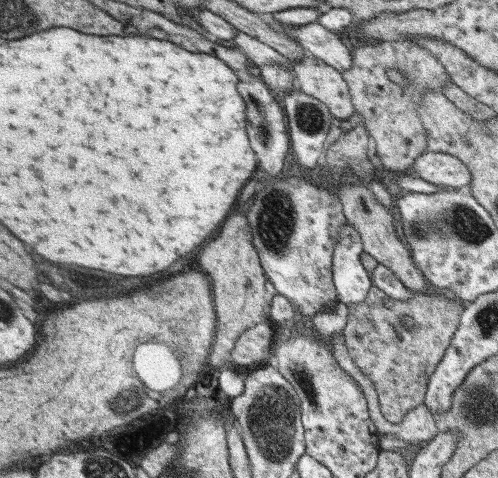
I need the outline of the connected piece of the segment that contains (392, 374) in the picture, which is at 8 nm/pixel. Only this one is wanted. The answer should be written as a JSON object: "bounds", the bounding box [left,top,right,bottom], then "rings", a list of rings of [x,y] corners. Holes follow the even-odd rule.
{"bounds":[345,286,463,423],"rings":[[[371,286],[364,300],[346,307],[345,349],[373,383],[383,418],[390,423],[401,422],[409,410],[423,404],[428,378],[447,352],[460,324],[463,302],[441,291],[416,293],[407,300],[397,300]],[[401,318],[415,321],[416,327],[408,328]]]}

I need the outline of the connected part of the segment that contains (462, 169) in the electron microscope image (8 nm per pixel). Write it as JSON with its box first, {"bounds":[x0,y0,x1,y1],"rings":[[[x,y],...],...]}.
{"bounds":[410,152,471,190],"rings":[[[423,152],[413,161],[410,172],[425,182],[439,187],[467,190],[471,181],[468,167],[445,153]]]}

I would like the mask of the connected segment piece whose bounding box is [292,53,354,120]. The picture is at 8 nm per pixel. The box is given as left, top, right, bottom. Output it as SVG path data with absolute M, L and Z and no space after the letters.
M311 53L292 67L299 90L324 102L335 118L345 120L351 116L354 106L341 71Z

